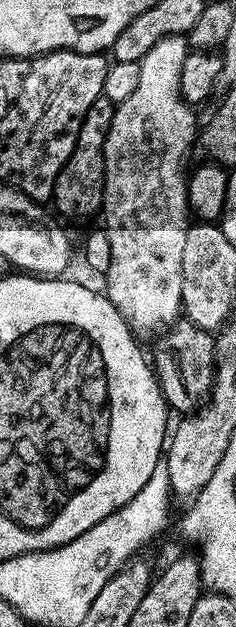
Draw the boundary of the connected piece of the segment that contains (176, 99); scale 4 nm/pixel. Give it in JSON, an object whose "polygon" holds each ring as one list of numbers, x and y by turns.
{"polygon":[[171,36,170,38,162,38,162,42,158,42,158,46,154,46,140,59,138,86,134,86,134,94,130,94,130,98,126,98,122,103,116,105,116,113,104,143,104,179,102,181,102,189,104,188,104,221,102,221,102,227,108,232,110,240,110,268,106,273,106,280,108,280,106,295,111,300,112,305,123,314,133,333,136,334,141,334,140,332,163,333,165,329,176,323,182,312,183,250,185,249,186,236,190,227,186,172,184,174,184,155,187,154,188,147,194,144,198,136,196,116,192,113,195,112,193,105,185,102,180,94,180,72,184,69,184,61,189,59,189,56,190,49,187,39,182,36]]}

